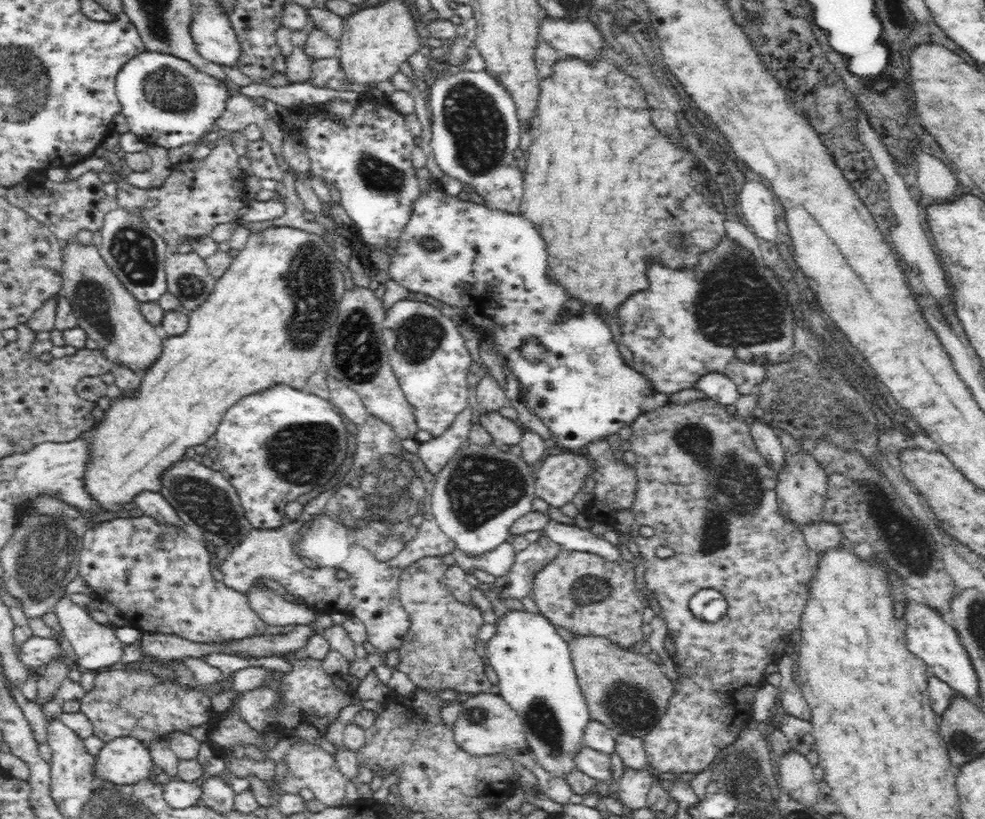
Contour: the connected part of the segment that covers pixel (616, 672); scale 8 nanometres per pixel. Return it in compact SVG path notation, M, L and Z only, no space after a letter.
M576 636L569 643L569 648L570 653L572 653L579 688L588 704L591 721L600 722L613 730L618 726L612 720L612 716L608 716L608 710L606 710L606 702L604 700L606 700L608 692L616 684L626 682L626 676L628 676L628 684L638 686L640 690L644 690L652 698L652 702L654 702L654 706L656 706L660 717L662 717L662 714L665 714L668 702L672 698L671 696L675 692L675 689L672 682L664 676L663 666L655 664L645 655L640 655L629 649L619 648L615 642L607 640L602 636Z

